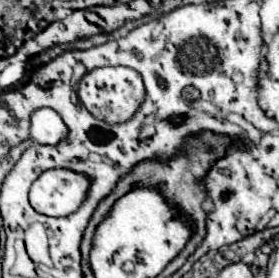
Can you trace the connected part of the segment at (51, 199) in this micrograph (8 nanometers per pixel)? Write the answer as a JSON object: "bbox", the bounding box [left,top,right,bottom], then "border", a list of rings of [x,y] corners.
{"bbox":[30,169,90,217],"border":[[[70,169],[44,171],[30,189],[30,203],[38,213],[64,217],[74,213],[90,191],[90,175],[78,175]]]}

